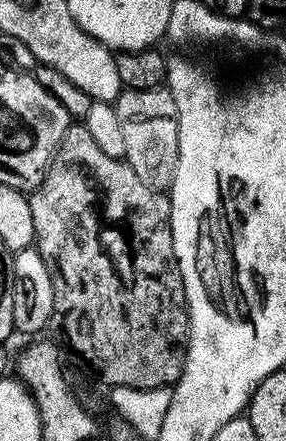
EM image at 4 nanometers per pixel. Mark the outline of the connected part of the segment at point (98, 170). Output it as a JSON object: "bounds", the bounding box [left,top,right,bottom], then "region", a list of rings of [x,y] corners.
{"bounds":[28,124,189,390],"region":[[[71,124],[53,156],[53,162],[49,165],[49,171],[43,184],[28,195],[28,201],[31,217],[34,220],[35,249],[43,256],[43,260],[47,264],[47,272],[51,272],[53,313],[59,322],[61,318],[61,330],[65,333],[70,348],[87,365],[97,369],[97,374],[106,382],[106,387],[126,386],[141,390],[172,387],[181,377],[185,364],[186,343],[182,341],[182,338],[189,325],[189,306],[185,303],[185,289],[177,267],[168,197],[153,186],[143,184],[143,180],[139,180],[139,176],[135,176],[135,168],[131,168],[124,158],[112,158],[104,154],[100,150],[99,144],[95,144],[95,140],[91,140],[91,132],[87,132],[84,124]]]}

